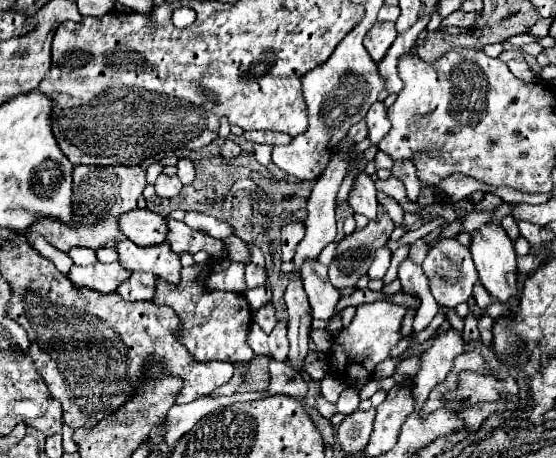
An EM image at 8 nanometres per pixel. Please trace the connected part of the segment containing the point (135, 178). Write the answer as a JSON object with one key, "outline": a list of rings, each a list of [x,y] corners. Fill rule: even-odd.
{"outline":[[[77,165],[73,169],[73,209],[75,227],[59,225],[59,221],[39,221],[33,227],[41,237],[45,237],[59,251],[69,251],[75,245],[89,249],[99,249],[107,241],[119,241],[123,233],[117,229],[117,217],[137,207],[137,199],[147,185],[143,167],[91,167]]]}

